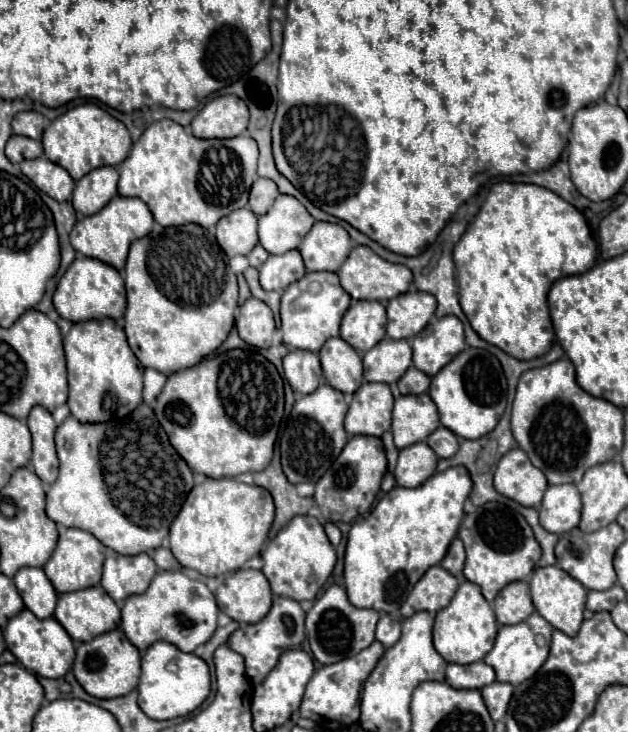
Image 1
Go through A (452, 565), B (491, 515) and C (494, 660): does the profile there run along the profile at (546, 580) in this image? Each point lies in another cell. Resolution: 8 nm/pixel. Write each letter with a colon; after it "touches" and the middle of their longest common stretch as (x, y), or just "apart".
A: apart
B: touches (531, 573)
C: touches (545, 619)

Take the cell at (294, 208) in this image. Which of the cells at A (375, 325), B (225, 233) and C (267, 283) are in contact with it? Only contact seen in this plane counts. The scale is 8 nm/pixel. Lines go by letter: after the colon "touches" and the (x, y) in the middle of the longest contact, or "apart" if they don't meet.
A: apart
B: touches (256, 229)
C: touches (284, 252)

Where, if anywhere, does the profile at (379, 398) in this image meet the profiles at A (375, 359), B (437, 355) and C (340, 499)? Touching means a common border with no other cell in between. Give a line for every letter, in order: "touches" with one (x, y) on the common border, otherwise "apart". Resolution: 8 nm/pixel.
A: touches (376, 382)
B: apart
C: touches (365, 435)

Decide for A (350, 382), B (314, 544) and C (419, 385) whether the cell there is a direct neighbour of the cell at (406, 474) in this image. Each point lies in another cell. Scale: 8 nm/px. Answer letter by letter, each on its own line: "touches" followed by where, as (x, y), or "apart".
A: apart
B: apart
C: apart

